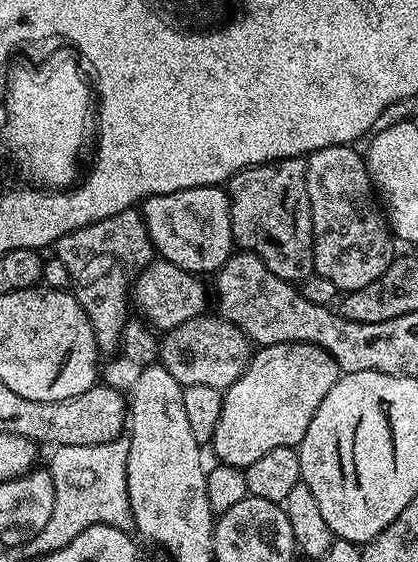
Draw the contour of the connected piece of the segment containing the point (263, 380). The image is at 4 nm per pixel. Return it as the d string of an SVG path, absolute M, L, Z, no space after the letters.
M277 344L260 347L246 370L223 392L221 418L211 436L215 460L246 470L269 450L295 448L305 438L317 406L333 390L341 369L321 346L316 344Z

